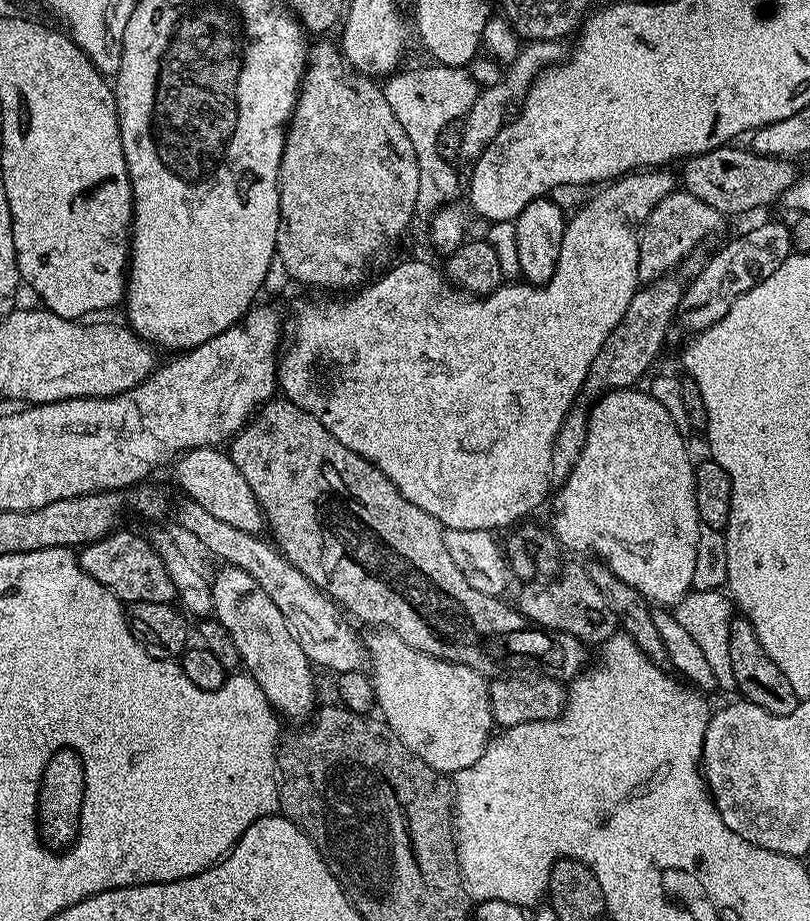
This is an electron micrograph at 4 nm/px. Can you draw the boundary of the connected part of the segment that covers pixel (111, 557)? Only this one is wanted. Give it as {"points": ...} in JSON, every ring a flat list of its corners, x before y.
{"points":[[124,531,110,532,95,543,85,545,78,556,83,569,98,583,110,589,122,602,172,604,177,599,177,594,162,558,144,536,142,538]]}

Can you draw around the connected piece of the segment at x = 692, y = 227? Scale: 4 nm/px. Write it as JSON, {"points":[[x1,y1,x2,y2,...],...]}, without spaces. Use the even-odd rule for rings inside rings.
{"points":[[677,190,660,202,640,225,640,241,638,242,638,278,641,282,651,282,659,276,667,276,673,271,675,264,680,264,707,236,712,236,720,228,722,213,714,210,714,206,706,206,702,198,694,198,694,194]]}

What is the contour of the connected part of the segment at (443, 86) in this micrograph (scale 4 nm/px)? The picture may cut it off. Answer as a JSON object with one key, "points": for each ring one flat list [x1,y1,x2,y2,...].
{"points":[[429,64,424,68,406,68,393,73,383,83,384,97,389,103,394,116,402,125,402,130,409,135,415,157,418,158,418,198,415,200,416,216,431,219,441,208,453,203,462,182,451,161,446,161,438,154,438,136,445,126,455,123,469,112,477,101,480,85,467,73,468,70,444,65]]}

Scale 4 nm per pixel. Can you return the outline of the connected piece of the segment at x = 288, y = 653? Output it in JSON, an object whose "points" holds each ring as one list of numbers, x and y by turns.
{"points":[[220,566,216,577,211,577,214,619,226,626,226,634,234,638,234,646,240,648,240,663,243,671,262,686,262,694,272,704,273,712,285,721,304,722,313,715,317,707,316,680,312,677,314,666,306,658,302,646,294,638,282,610,266,595,266,590,246,574,246,570,231,566]]}

